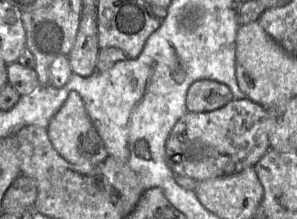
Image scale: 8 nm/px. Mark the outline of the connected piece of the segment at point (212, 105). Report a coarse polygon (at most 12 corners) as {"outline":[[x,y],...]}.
{"outline":[[200,79],[188,88],[186,109],[209,112],[232,99],[225,84]]}

